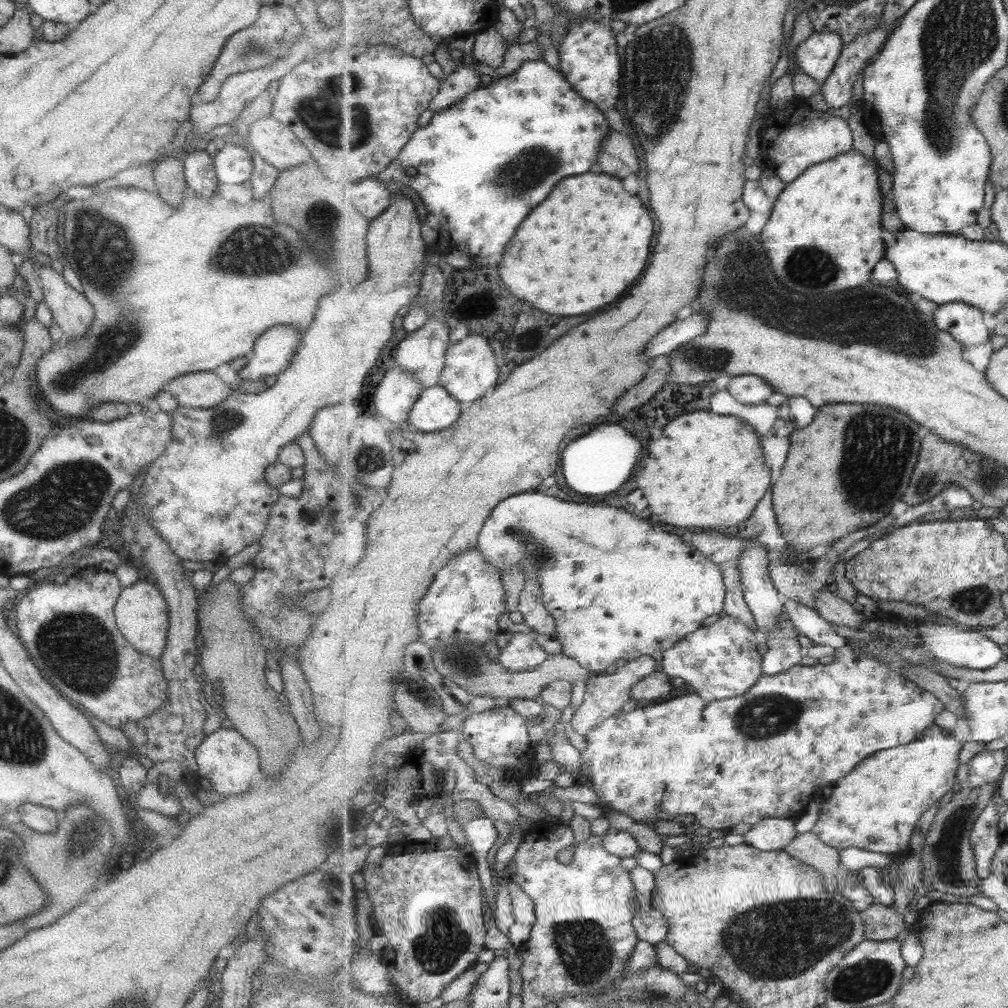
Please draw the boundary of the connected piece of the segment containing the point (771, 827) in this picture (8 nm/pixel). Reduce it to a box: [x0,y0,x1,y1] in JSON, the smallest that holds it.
[741,817,795,852]

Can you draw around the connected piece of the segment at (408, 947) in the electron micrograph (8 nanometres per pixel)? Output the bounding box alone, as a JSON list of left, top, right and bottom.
[355,839,488,1006]

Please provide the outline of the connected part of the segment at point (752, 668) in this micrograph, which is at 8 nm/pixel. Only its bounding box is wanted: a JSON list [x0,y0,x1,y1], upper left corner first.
[662,615,767,701]

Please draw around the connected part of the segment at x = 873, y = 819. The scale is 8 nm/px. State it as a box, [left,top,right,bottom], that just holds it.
[810,725,963,856]

